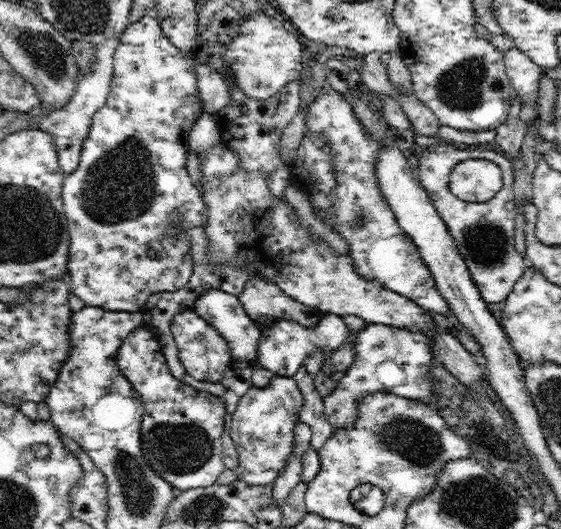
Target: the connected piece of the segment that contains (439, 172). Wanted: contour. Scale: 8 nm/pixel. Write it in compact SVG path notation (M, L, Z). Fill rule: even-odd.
M439 139L435 146L430 146L419 154L418 176L422 185L427 189L429 196L433 199L433 204L441 218L445 221L450 235L454 238L455 244L459 249L460 255L463 257L467 268L469 269L471 278L475 286L481 293L481 298L487 304L500 303L507 299L507 295L513 290L515 283L523 276L526 265L530 265L526 257L523 257L517 248L515 248L515 203L513 194L514 183L514 166L512 161L506 154L500 154L493 150L461 150L456 148L450 142L441 143ZM468 159L486 159L498 165L501 168L503 180L502 187L491 200L485 202L467 202L455 196L449 188L449 176L453 172L453 168L461 162Z

